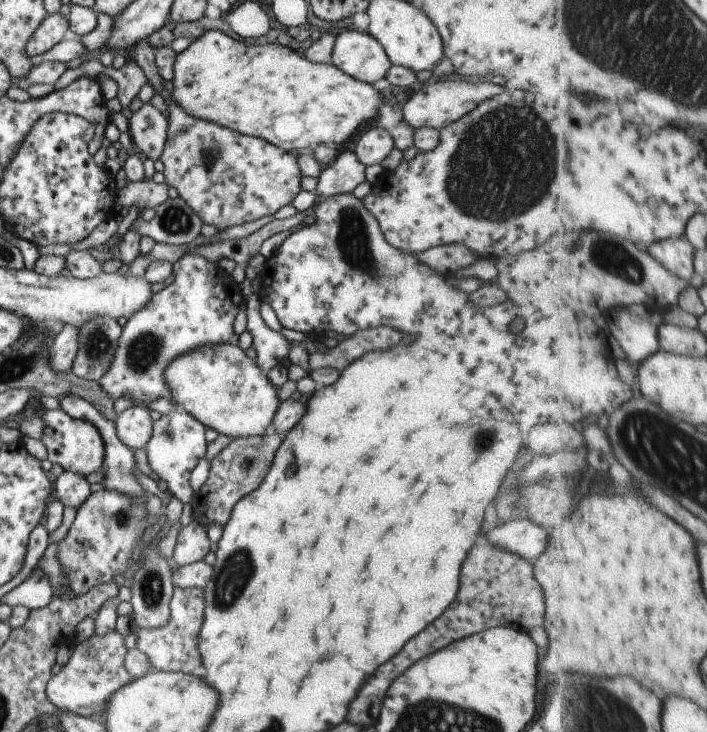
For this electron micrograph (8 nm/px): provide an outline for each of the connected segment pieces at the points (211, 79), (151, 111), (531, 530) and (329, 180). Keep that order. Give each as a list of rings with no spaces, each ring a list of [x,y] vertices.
[[[208,30],[176,56],[172,84],[172,100],[190,116],[266,140],[293,153],[322,144],[337,147],[352,140],[360,126],[379,117],[378,107],[388,102],[372,84],[356,80],[329,63],[311,62],[280,44],[256,45],[234,40],[218,30]]]
[[[149,102],[137,103],[129,121],[129,135],[135,152],[144,153],[148,159],[160,162],[166,138],[168,120]]]
[[[517,518],[492,528],[484,537],[491,545],[518,555],[532,565],[544,552],[549,534],[535,522]]]
[[[352,150],[338,154],[336,160],[322,170],[314,191],[319,200],[340,194],[352,194],[357,186],[366,181],[365,166],[357,160]]]

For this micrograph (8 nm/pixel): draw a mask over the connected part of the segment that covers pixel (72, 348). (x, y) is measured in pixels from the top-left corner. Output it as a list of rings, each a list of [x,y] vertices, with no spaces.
[[[66,324],[54,337],[50,346],[48,364],[52,372],[69,372],[74,366],[74,358],[78,354],[78,327]]]

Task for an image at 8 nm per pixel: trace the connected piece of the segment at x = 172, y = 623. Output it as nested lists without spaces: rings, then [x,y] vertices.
[[[174,587],[173,595],[169,602],[171,617],[169,621],[157,629],[140,629],[134,626],[132,633],[138,636],[137,647],[148,655],[154,669],[159,671],[183,672],[188,674],[199,673],[202,670],[203,660],[199,651],[199,632],[203,623],[205,611],[205,592],[199,588]]]

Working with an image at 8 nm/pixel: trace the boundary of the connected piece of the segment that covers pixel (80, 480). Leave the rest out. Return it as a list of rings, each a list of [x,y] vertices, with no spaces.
[[[64,471],[58,478],[53,478],[58,501],[68,508],[78,510],[92,493],[90,484],[83,475],[72,471]]]

